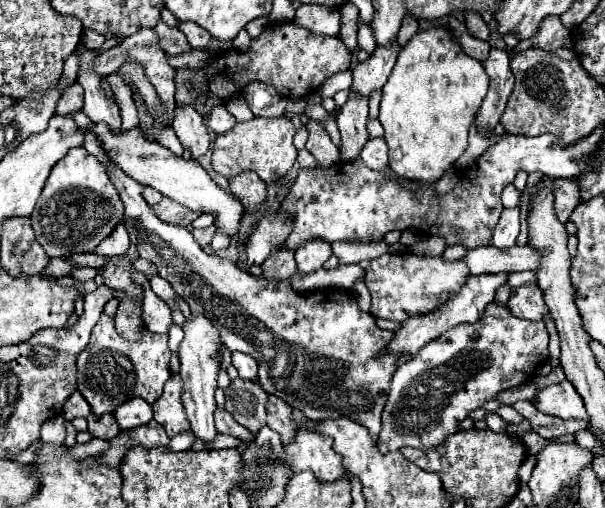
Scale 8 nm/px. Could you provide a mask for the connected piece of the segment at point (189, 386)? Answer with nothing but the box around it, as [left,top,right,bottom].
[178,313,220,443]

